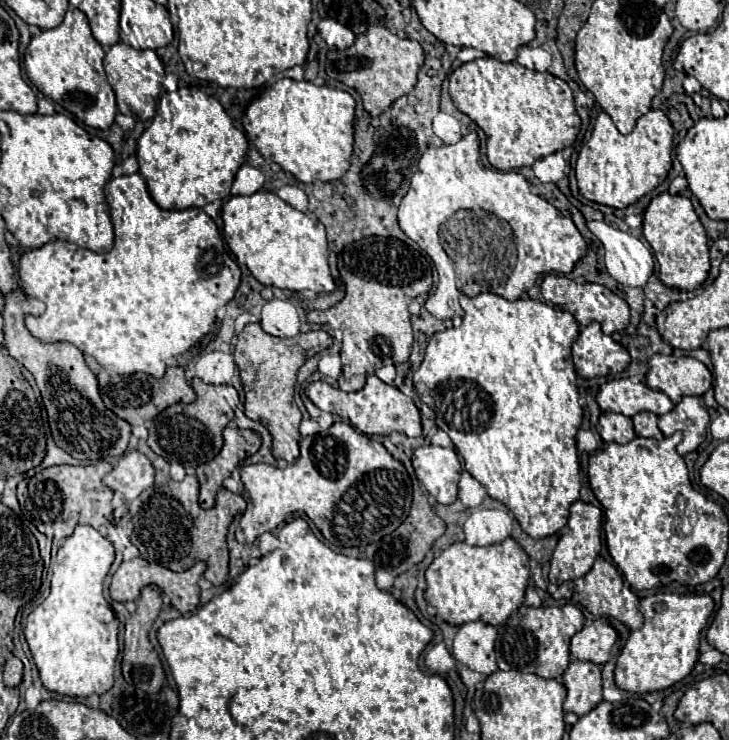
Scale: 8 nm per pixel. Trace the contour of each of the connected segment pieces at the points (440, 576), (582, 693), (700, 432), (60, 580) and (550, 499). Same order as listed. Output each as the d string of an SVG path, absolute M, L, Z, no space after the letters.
M511 537L489 547L471 547L457 541L433 559L425 571L425 579L427 603L433 605L437 615L449 625L463 625L469 621L501 625L523 603L529 583L529 557Z
M571 661L563 673L563 685L567 689L563 709L579 717L601 701L601 671L591 661Z
M683 397L673 411L659 417L659 429L663 435L673 435L675 431L683 433L683 441L677 445L677 453L685 455L695 451L707 433L709 413L699 403L699 397Z
M77 525L75 533L67 537L57 553L49 597L25 621L23 633L43 687L61 697L103 695L113 685L119 621L103 597L103 581L113 559L113 545L99 531Z
M479 293L477 297L461 297L461 307L467 313L463 317L463 323L459 329L455 331L439 331L429 339L427 351L425 351L425 359L421 363L421 367L415 371L413 375L413 383L415 383L415 391L419 395L419 399L435 411L435 423L437 427L441 427L453 441L453 445L457 447L459 455L465 461L465 469L487 489L489 497L505 503L509 507L509 511L515 515L515 519L519 521L521 529L533 537L549 537L553 533L557 533L559 529L563 529L567 525L567 517L569 517L569 505L575 503L580 498L580 490L582 488L580 476L579 457L577 457L577 447L575 447L575 433L581 427L581 419L583 419L583 409L579 405L579 393L577 393L577 375L573 369L573 357L571 357L571 345L579 335L579 325L573 319L573 315L561 307L549 307L543 301L535 301L531 297L521 297L517 301L507 301L495 293Z

